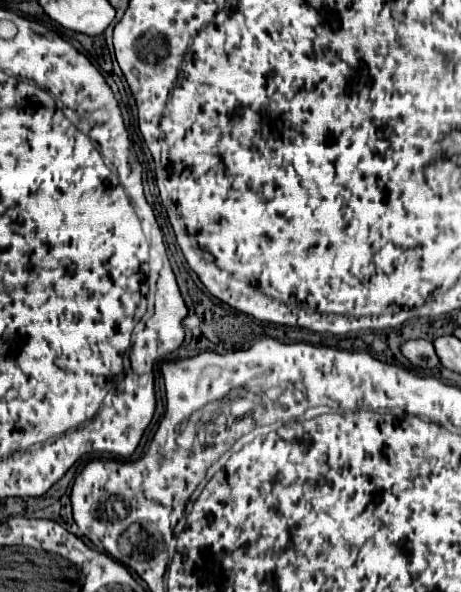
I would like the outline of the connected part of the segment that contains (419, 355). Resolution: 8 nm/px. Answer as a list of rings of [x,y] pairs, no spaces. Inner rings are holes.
[[[419,339],[419,341],[407,341],[401,345],[401,353],[417,367],[423,367],[423,369],[433,369],[433,367],[439,367],[439,357],[435,353],[435,347],[433,343],[425,341],[425,339]]]

